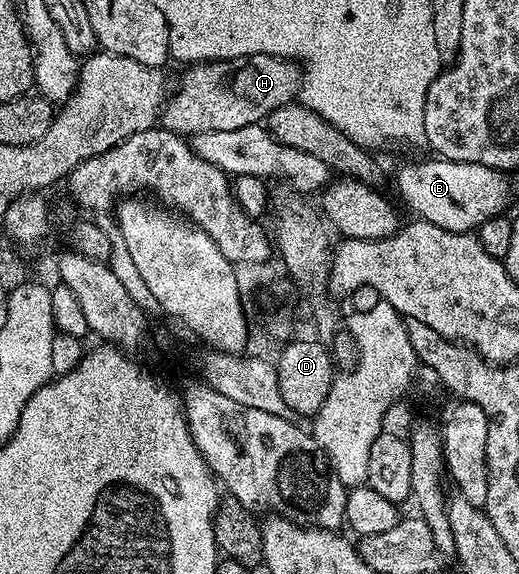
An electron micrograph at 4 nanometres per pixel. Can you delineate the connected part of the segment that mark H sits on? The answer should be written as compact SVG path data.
M249 55L248 57L238 57L232 61L205 61L195 63L190 66L191 69L179 81L179 86L174 86L173 92L168 96L161 114L162 128L169 130L171 133L180 135L194 135L197 133L216 133L217 131L237 131L237 127L249 127L266 122L267 116L275 111L277 107L282 105L290 105L296 100L295 97L299 93L299 69L301 70L300 62L291 61L287 57L274 57L273 55Z

